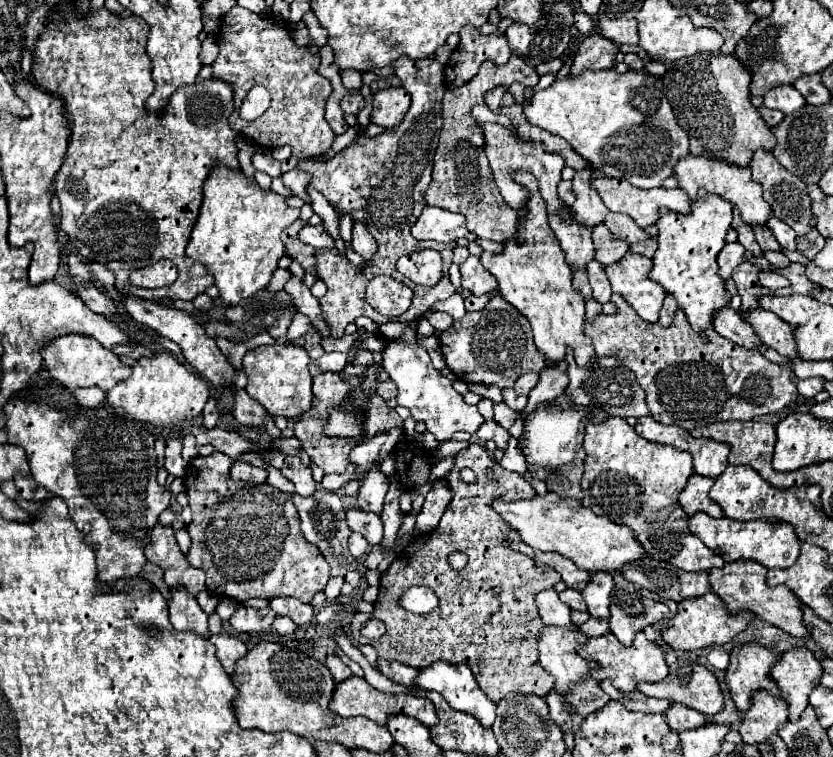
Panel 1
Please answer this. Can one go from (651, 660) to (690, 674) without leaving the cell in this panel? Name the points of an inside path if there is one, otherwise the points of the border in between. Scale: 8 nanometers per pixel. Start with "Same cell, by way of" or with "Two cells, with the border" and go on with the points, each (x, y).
Two cells, with the border (636, 691), (636, 686), (639, 685), (640, 682), (660, 682), (660, 680), (664, 680), (664, 678), (667, 678), (669, 674), (669, 666)

